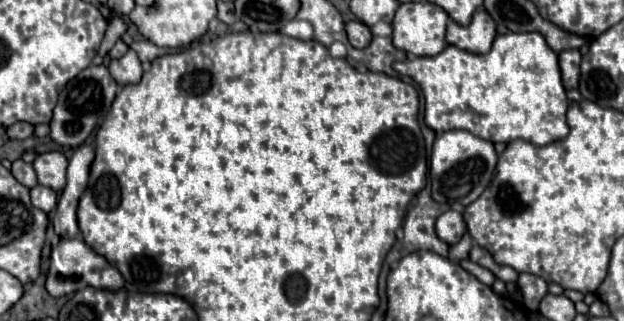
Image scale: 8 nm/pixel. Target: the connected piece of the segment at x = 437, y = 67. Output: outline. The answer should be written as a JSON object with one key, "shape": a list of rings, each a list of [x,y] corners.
{"shape":[[[540,33],[498,35],[492,45],[492,51],[486,55],[468,53],[454,45],[448,45],[442,53],[434,57],[414,57],[408,61],[394,63],[394,69],[402,75],[412,77],[422,87],[426,99],[424,121],[434,131],[466,129],[492,143],[524,139],[534,145],[548,145],[552,141],[564,139],[570,131],[566,123],[566,111],[570,103],[560,77],[558,53],[548,47]]]}

